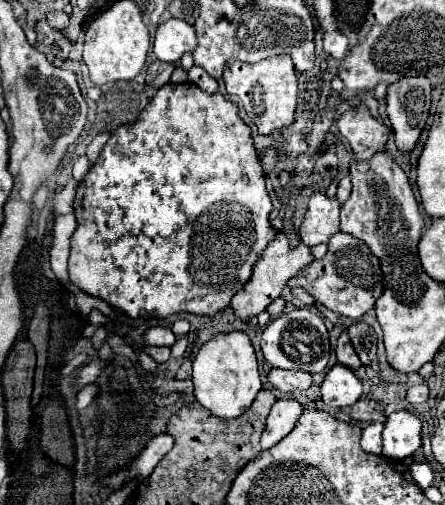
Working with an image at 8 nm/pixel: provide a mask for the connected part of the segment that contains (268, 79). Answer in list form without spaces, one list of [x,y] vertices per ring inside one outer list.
[[[277,55],[263,59],[259,63],[231,61],[223,69],[223,81],[229,95],[237,95],[243,101],[243,107],[249,119],[257,125],[261,135],[269,135],[275,129],[289,127],[295,119],[297,107],[297,73],[289,55]]]

